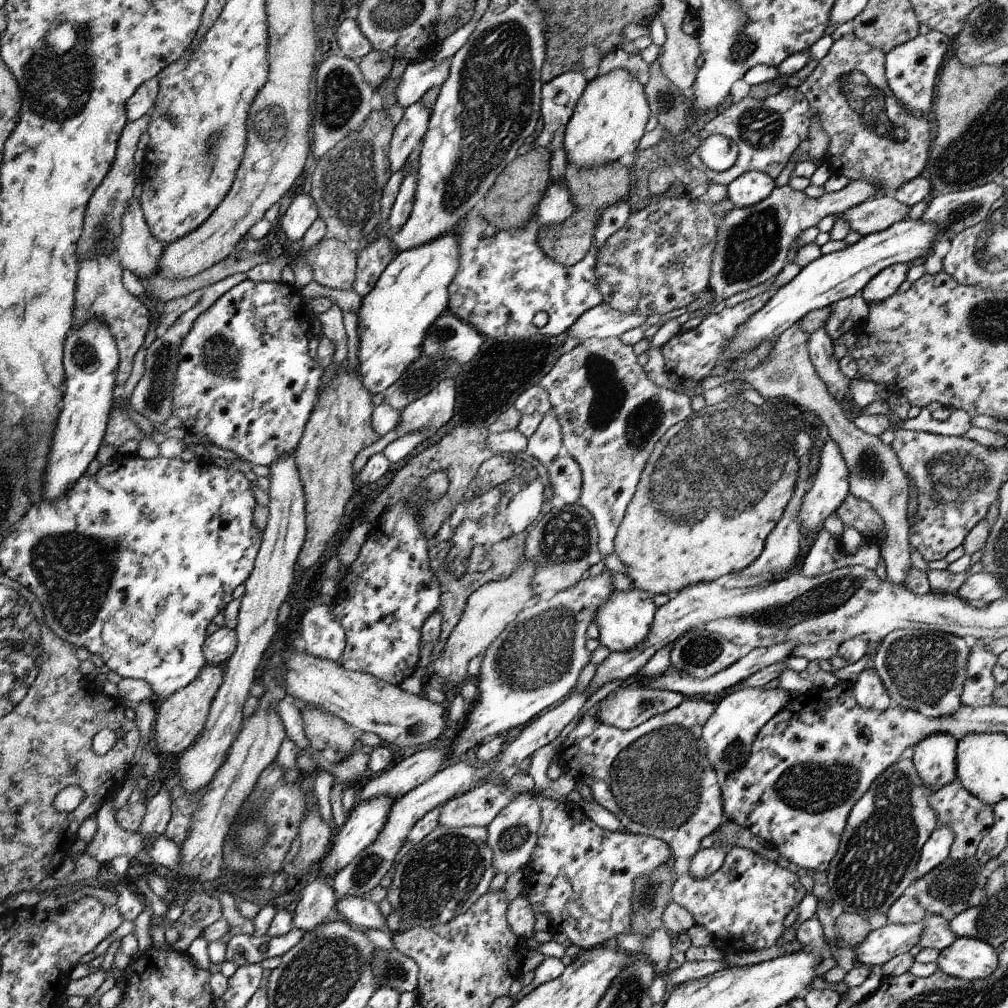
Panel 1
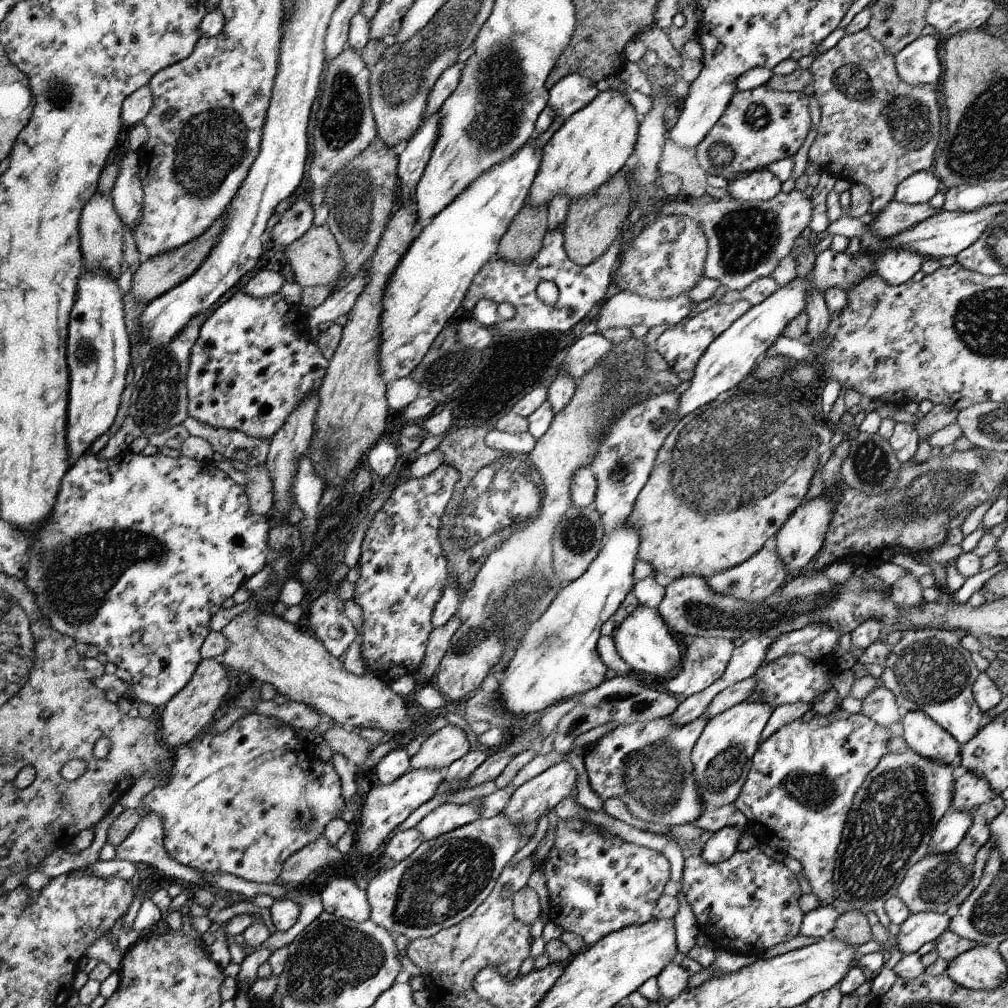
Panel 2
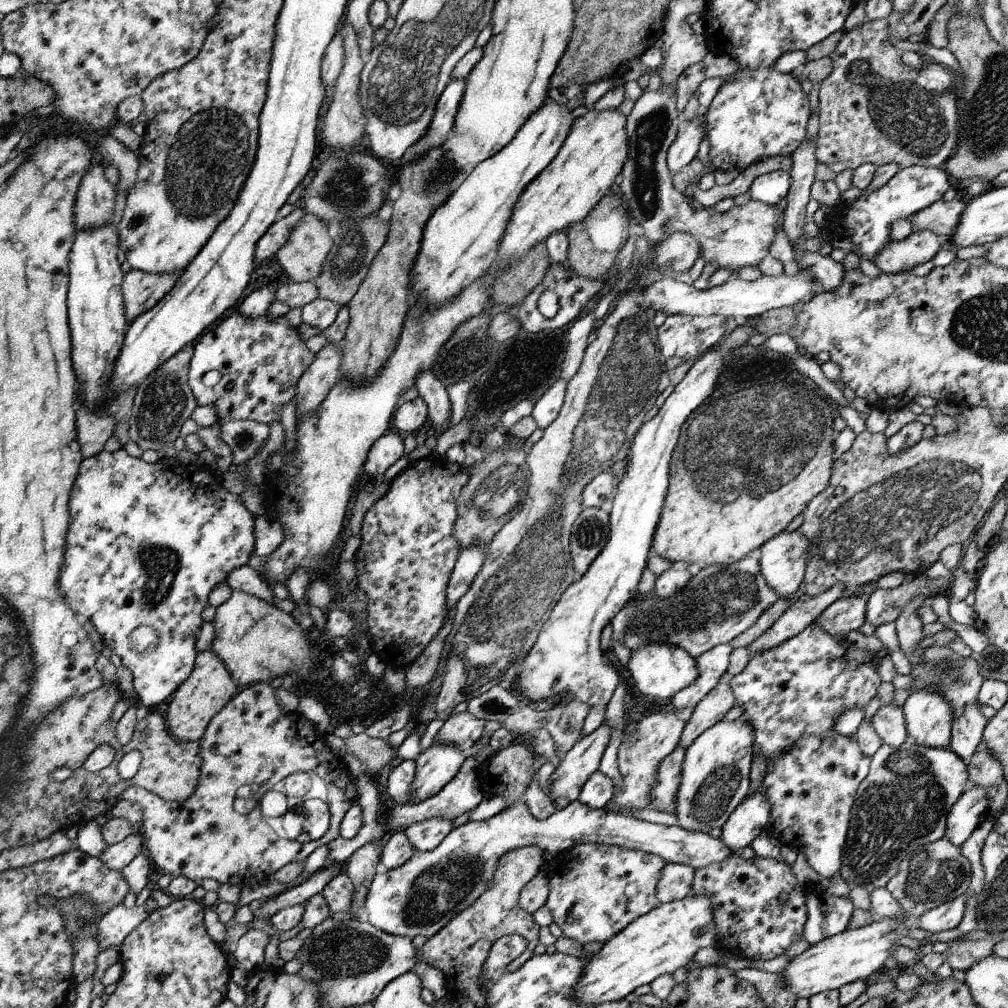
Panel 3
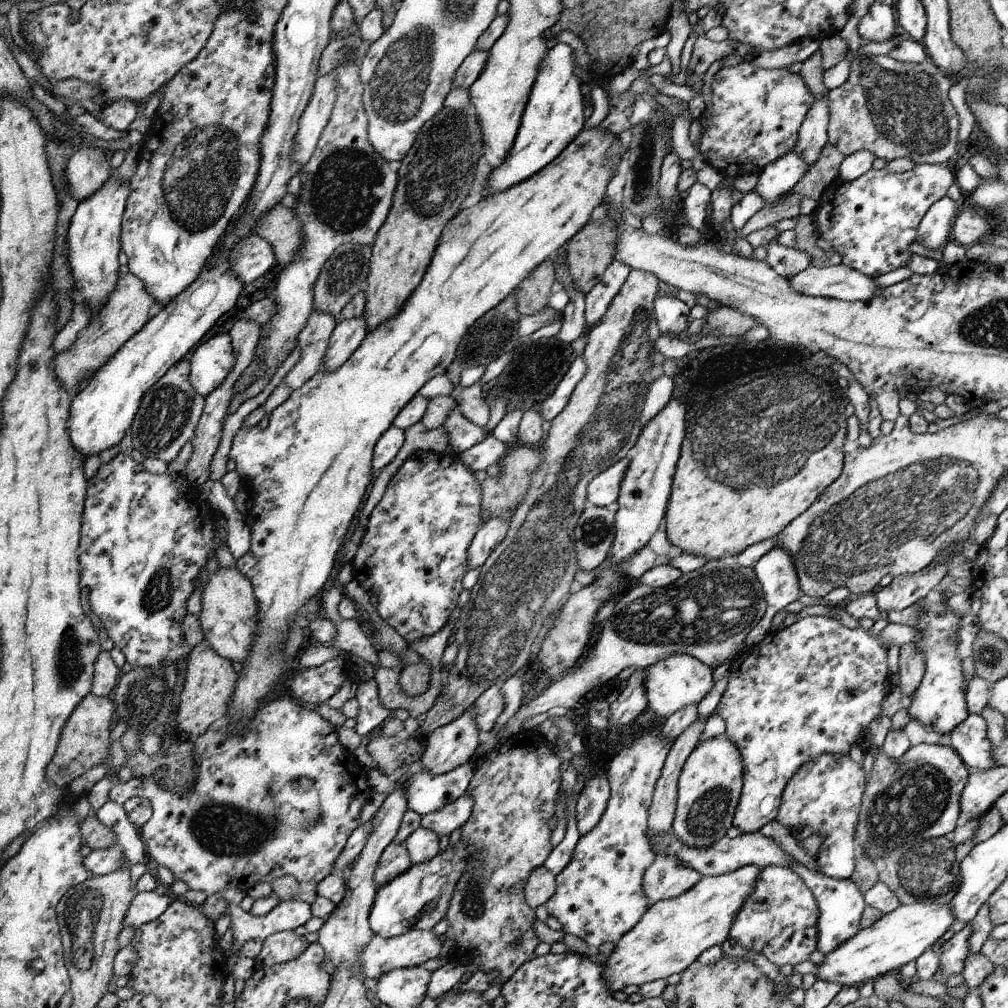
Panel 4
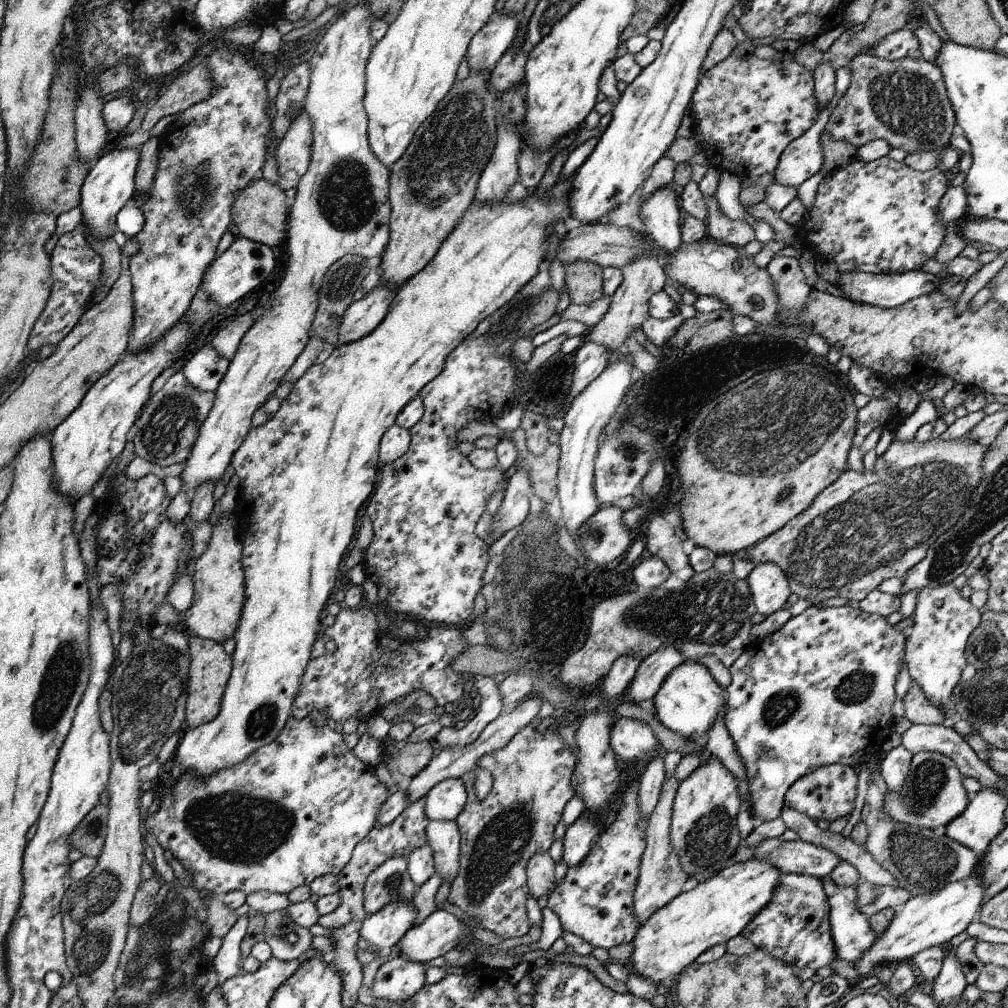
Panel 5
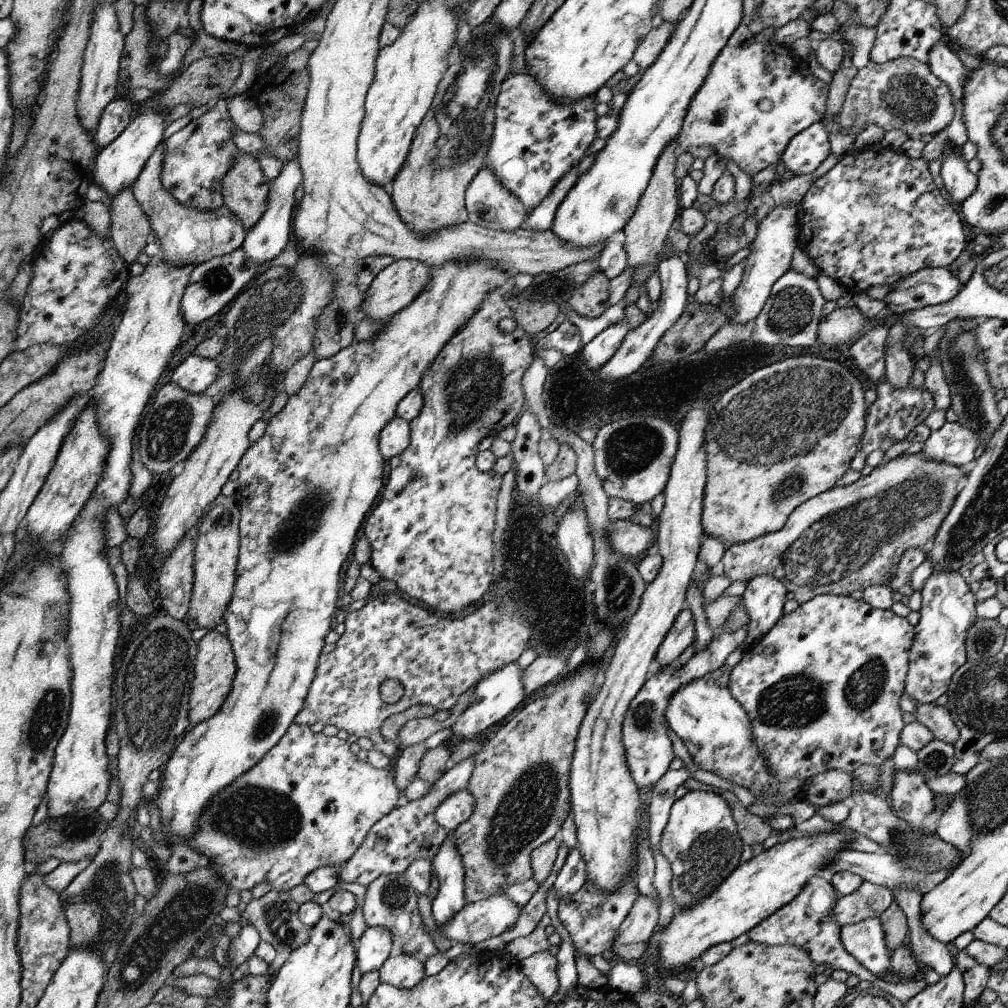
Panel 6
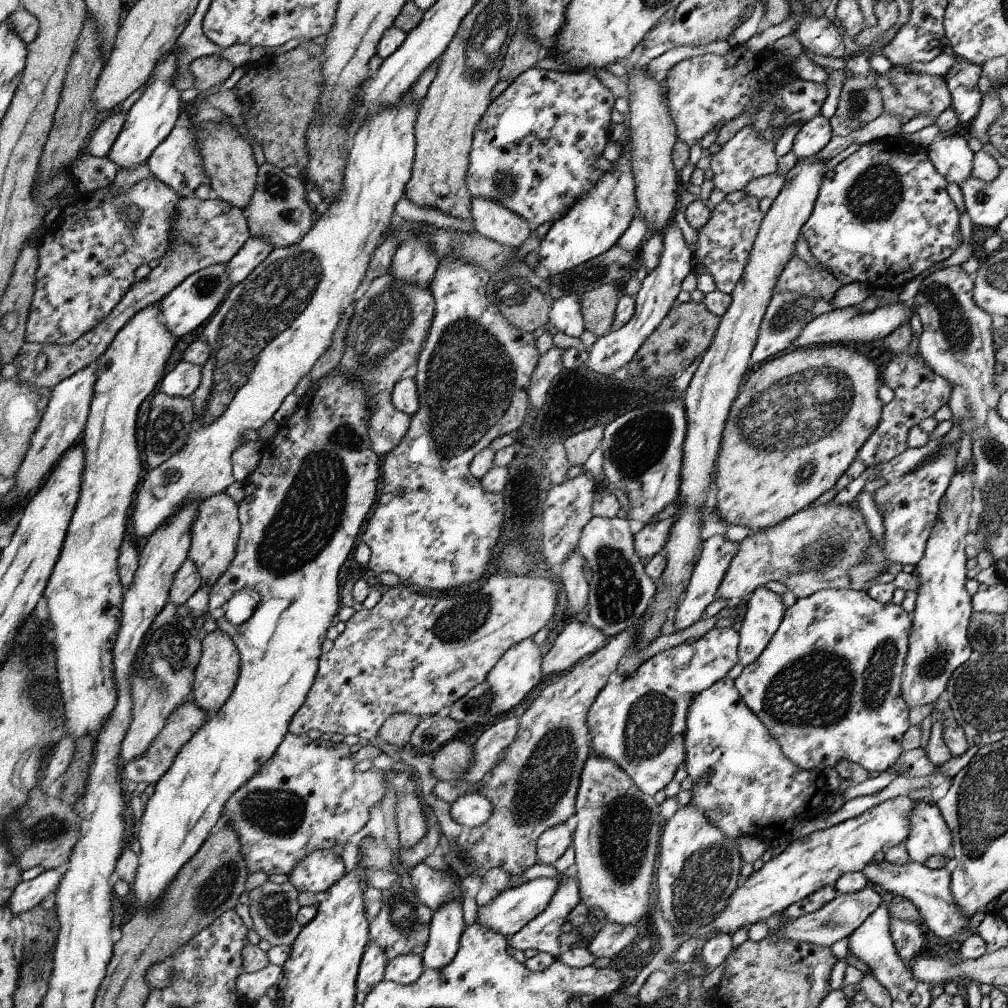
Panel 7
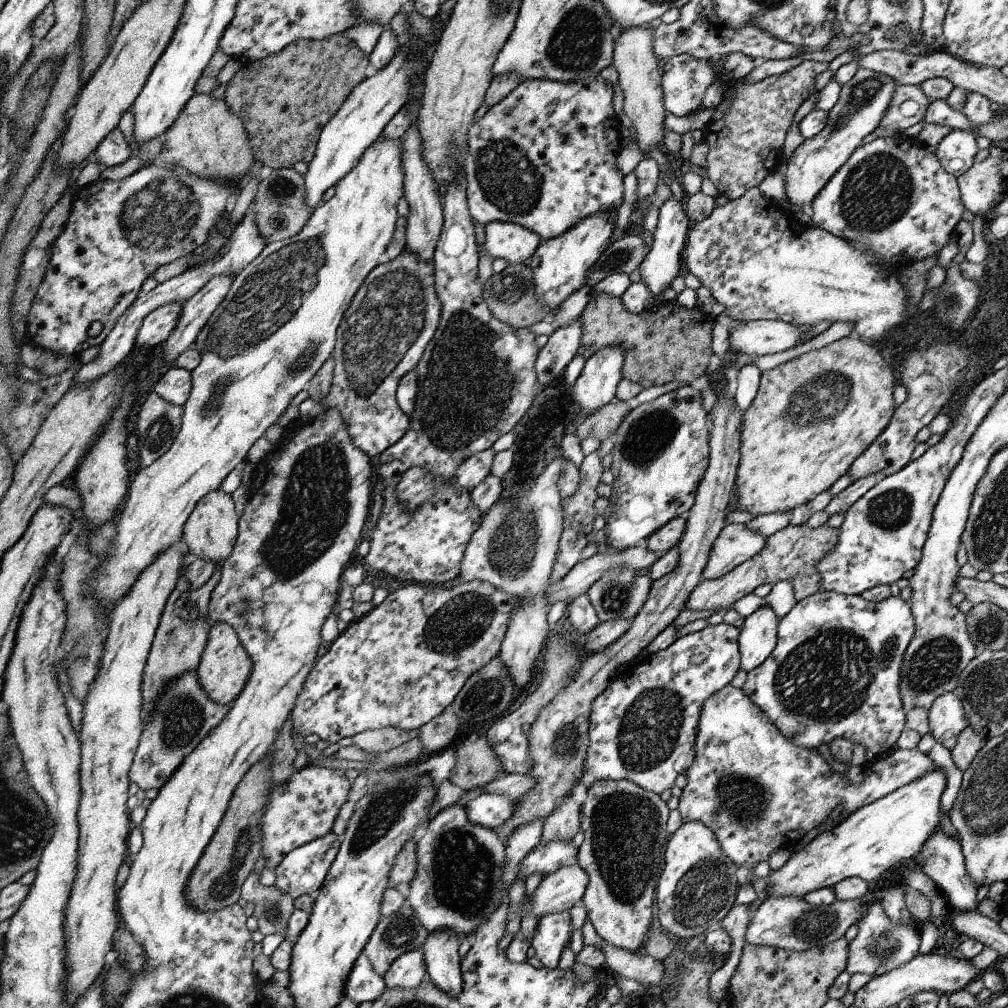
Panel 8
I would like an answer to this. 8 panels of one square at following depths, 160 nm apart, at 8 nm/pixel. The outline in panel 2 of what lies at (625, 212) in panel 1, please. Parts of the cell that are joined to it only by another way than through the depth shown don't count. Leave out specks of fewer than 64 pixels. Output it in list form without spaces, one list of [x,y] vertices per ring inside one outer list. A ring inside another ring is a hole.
[[[565,220],[561,222],[559,229],[547,229],[543,238],[542,249],[536,256],[525,263],[513,263],[501,259],[497,252],[489,258],[482,270],[476,274],[471,285],[468,287],[466,297],[463,298],[464,310],[473,311],[474,306],[486,298],[496,304],[512,304],[515,314],[512,318],[499,320],[492,325],[500,334],[518,332],[518,330],[552,330],[553,332],[566,333],[572,326],[578,324],[593,306],[604,300],[604,294],[610,286],[610,268],[617,264],[616,256],[621,252],[622,238],[616,237],[612,246],[602,256],[596,258],[590,265],[580,266],[567,255],[564,246],[563,228]],[[542,281],[553,282],[559,290],[559,297],[554,304],[542,302],[537,295],[536,287]]]

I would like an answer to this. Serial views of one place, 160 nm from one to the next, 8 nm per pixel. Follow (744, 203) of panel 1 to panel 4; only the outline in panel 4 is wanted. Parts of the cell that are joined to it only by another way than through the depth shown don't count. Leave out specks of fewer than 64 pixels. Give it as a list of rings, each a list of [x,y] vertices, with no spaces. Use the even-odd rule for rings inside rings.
[[[792,150],[761,170],[755,192],[765,203],[776,203],[804,178],[810,167]]]

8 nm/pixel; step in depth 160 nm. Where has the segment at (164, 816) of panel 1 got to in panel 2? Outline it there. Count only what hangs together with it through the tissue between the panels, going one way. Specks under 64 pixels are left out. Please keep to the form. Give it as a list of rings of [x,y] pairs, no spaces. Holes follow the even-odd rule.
[[[146,812],[134,832],[115,848],[117,858],[134,864],[144,862],[162,870],[168,876],[175,876],[198,886],[207,886],[199,871],[176,862],[167,853],[163,836],[164,827],[160,816]]]

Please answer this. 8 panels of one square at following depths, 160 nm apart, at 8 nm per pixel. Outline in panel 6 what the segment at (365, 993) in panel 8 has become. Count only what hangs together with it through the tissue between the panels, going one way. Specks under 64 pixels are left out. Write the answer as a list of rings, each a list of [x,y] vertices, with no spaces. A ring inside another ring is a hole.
[[[368,927],[358,940],[361,973],[379,970],[394,947],[393,932],[386,927]]]

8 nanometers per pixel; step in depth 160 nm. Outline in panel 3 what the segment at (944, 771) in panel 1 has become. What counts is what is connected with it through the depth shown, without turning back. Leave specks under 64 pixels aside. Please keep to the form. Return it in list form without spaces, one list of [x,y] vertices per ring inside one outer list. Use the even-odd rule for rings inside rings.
[[[912,691],[903,705],[908,738],[917,745],[948,749],[954,708],[938,693]]]

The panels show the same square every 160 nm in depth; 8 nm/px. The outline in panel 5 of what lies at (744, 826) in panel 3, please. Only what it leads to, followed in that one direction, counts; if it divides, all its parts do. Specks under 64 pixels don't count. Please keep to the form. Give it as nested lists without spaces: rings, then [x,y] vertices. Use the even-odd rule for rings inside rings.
[[[846,605],[824,609],[812,606],[802,614],[793,616],[782,628],[769,634],[763,640],[751,642],[750,646],[736,659],[736,662],[729,668],[732,679],[726,690],[728,698],[725,699],[725,702],[728,708],[726,708],[724,722],[734,744],[737,746],[736,752],[740,755],[746,776],[749,779],[750,815],[754,820],[754,826],[757,827],[763,822],[781,816],[786,791],[793,782],[805,774],[810,774],[813,770],[832,763],[844,763],[853,767],[862,765],[881,752],[884,740],[890,736],[892,731],[896,731],[896,720],[892,712],[892,705],[897,697],[894,692],[894,684],[896,684],[896,676],[898,676],[900,666],[905,662],[906,641],[907,637],[904,635],[904,631],[895,630],[892,625],[888,624],[885,617],[879,614],[868,614],[859,608],[854,609]]]

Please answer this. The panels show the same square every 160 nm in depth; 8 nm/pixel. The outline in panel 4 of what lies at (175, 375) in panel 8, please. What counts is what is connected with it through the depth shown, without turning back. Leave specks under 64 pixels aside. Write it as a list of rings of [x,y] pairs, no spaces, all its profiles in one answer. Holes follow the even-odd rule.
[[[229,333],[218,334],[200,344],[190,358],[189,380],[197,394],[211,394],[235,369],[236,355]]]

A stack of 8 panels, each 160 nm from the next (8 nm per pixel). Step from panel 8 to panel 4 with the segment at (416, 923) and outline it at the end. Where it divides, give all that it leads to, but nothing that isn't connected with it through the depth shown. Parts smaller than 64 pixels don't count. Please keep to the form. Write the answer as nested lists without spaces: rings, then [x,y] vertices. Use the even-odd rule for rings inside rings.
[[[392,842],[380,856],[376,870],[374,870],[375,890],[384,884],[390,884],[396,876],[402,876],[412,865],[405,846]]]

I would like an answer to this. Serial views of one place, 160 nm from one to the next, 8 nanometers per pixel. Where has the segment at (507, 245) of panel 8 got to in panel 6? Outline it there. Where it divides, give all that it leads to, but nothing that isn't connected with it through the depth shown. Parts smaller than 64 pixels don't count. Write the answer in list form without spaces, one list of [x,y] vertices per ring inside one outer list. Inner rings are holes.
[[[483,167],[466,192],[469,221],[487,229],[513,231],[519,228],[527,208],[497,179],[492,169]]]

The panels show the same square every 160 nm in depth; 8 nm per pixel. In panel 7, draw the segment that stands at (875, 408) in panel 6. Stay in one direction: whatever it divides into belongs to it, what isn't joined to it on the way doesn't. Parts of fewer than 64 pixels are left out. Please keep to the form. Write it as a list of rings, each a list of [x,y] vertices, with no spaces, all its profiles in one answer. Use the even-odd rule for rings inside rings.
[[[907,352],[902,353],[882,361],[881,366],[882,384],[894,391],[894,398],[882,407],[881,422],[858,451],[857,456],[864,461],[867,468],[876,462],[892,460],[904,452],[909,447],[909,430],[914,425],[919,425],[922,420],[934,416],[941,406],[946,405],[952,388],[951,384],[938,376],[920,355],[913,358]]]

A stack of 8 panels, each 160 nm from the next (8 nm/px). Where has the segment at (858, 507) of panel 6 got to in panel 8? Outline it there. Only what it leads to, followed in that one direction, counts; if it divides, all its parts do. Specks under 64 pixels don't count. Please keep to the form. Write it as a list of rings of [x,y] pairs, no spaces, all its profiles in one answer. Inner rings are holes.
[[[805,523],[789,524],[765,539],[765,545],[758,554],[745,560],[728,574],[714,580],[702,580],[687,600],[691,608],[694,610],[726,610],[742,596],[754,592],[754,589],[760,584],[766,583],[775,585],[780,581],[790,581],[797,601],[823,588],[821,585],[823,580],[816,565],[835,548],[839,541],[839,528],[832,528],[828,523],[818,528],[810,528]]]

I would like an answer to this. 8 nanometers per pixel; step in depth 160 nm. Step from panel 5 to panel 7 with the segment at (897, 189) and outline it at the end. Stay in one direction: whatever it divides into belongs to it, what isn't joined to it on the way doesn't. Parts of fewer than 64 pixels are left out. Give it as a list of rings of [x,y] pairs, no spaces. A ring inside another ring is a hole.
[[[900,134],[897,136],[886,137],[885,139],[876,139],[875,141],[861,145],[859,150],[849,155],[832,170],[825,172],[824,178],[820,183],[819,193],[817,194],[812,214],[801,228],[801,234],[809,244],[809,250],[814,258],[822,264],[826,271],[830,271],[836,280],[843,285],[860,282],[868,290],[874,292],[877,288],[898,288],[905,285],[918,274],[922,274],[926,268],[950,258],[960,242],[962,234],[960,233],[960,219],[956,204],[946,191],[949,182],[934,168],[932,161],[928,158],[927,151],[909,143],[906,138]]]

